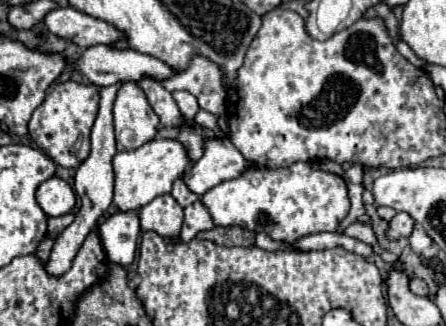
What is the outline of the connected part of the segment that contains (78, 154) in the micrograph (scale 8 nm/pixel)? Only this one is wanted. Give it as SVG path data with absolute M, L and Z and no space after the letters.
M74 81L58 83L54 91L38 105L28 123L28 135L40 151L50 155L60 167L78 167L90 153L90 129L98 113L98 91L94 85Z

